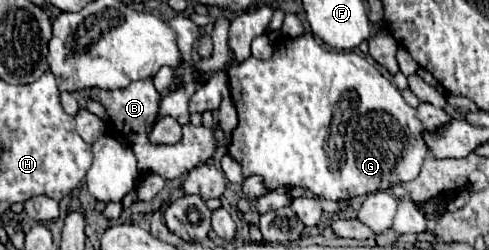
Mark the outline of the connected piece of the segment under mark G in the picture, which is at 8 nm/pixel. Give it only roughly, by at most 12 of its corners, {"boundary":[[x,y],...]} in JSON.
{"boundary":[[363,54],[229,66],[229,156],[343,200],[419,176],[423,124]]}

